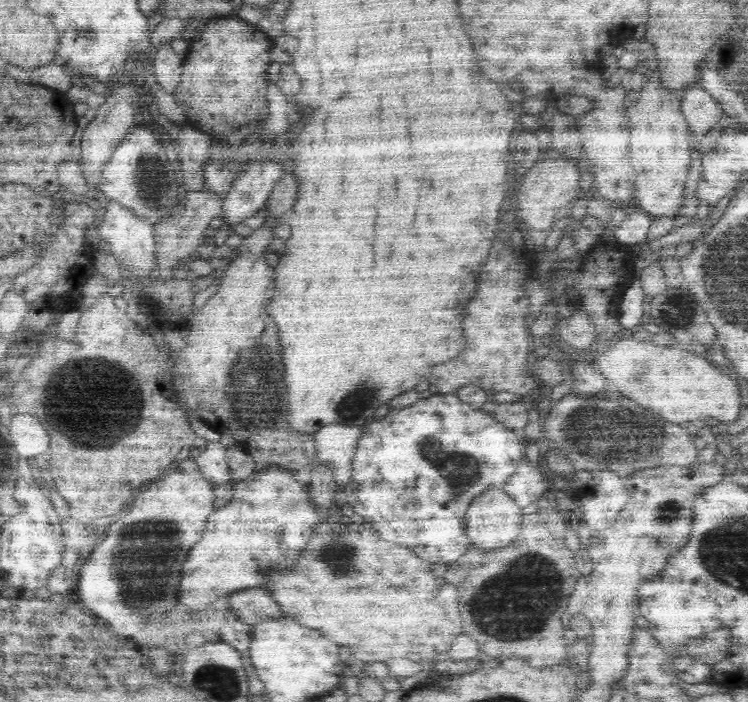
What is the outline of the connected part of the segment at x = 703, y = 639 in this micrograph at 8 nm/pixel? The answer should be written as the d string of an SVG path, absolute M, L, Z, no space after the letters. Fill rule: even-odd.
M716 630L712 632L710 636L708 634L702 635L696 638L690 638L686 642L686 648L684 651L700 660L702 663L705 662L722 662L728 652L730 652L730 646L732 646L732 631L726 630Z

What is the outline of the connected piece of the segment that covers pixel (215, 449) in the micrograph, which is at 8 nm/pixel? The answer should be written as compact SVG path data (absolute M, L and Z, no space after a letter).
M208 442L204 452L195 460L200 475L215 486L231 483L230 467L226 462L226 448L220 442Z

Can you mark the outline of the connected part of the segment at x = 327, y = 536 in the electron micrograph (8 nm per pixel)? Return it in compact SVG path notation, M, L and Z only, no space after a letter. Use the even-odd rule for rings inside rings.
M334 518L324 519L316 524L314 528L314 536L306 548L306 556L302 556L302 560L298 562L298 568L292 566L292 570L276 570L272 572L270 570L270 586L266 586L266 589L272 590L270 595L280 605L280 609L284 612L285 616L290 616L296 619L301 625L308 628L320 631L326 638L329 638L332 642L338 645L351 647L353 657L357 657L364 663L370 662L386 662L389 658L410 658L412 662L418 662L418 660L426 660L426 658L438 658L444 650L448 650L452 646L452 642L448 640L454 640L458 634L462 634L462 620L460 620L460 610L458 610L458 592L452 584L448 584L444 578L436 578L430 570L430 564L424 562L424 560L418 560L418 556L414 556L411 548L402 548L398 544L392 544L387 540L380 540L377 532L371 527L370 523L356 520L352 524L352 520L334 520Z

